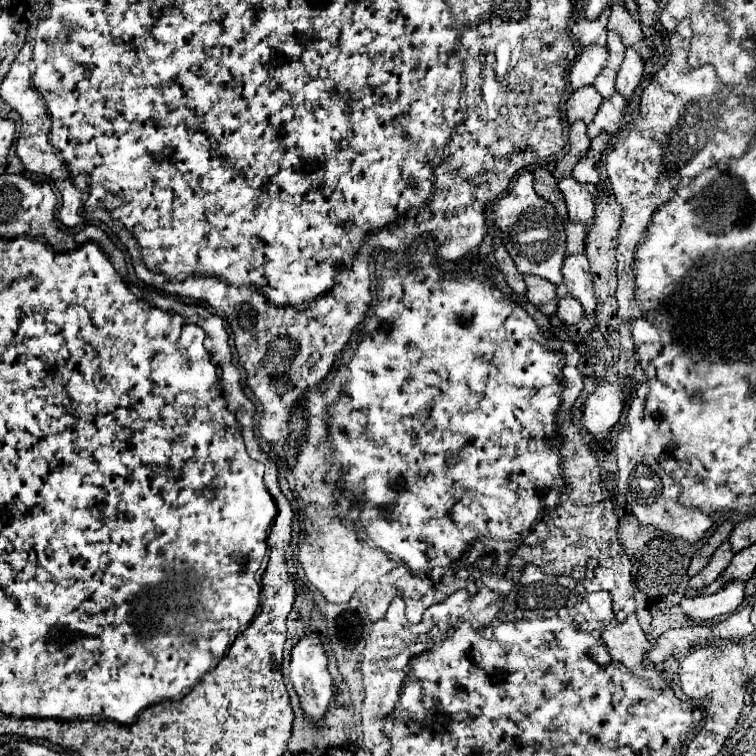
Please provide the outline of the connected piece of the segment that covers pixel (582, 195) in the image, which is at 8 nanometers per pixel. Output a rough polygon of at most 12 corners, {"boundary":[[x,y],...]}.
{"boundary":[[564,178],[560,186],[568,218],[588,228],[594,220],[596,186]]}

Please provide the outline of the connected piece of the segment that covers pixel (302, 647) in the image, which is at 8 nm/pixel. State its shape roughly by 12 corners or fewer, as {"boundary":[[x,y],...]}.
{"boundary":[[318,634],[292,648],[290,680],[310,720],[324,718],[332,676]]}

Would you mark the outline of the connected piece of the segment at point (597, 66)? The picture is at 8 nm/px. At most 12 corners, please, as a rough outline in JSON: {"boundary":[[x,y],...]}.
{"boundary":[[586,46],[570,68],[570,88],[590,86],[608,52]]}

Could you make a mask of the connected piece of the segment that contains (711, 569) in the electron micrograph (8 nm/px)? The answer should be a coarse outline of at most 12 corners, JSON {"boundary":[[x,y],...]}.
{"boundary":[[730,542],[714,552],[700,574],[690,578],[694,590],[712,584],[726,570],[734,552]]}

